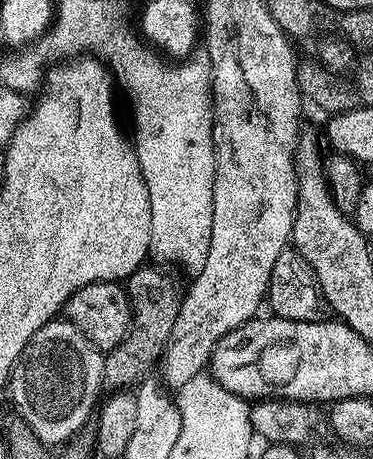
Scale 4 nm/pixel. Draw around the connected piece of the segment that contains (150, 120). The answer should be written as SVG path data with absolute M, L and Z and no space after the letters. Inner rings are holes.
M124 37L124 45L114 51L110 61L113 70L118 69L125 89L132 96L132 121L136 124L134 144L138 155L138 167L142 167L142 179L146 179L146 191L150 191L150 247L151 260L157 266L177 265L187 275L202 271L206 263L206 251L210 251L210 227L214 219L214 171L216 148L212 138L212 78L207 60L190 59L187 68L168 69L160 65L148 49L140 49L136 41Z

